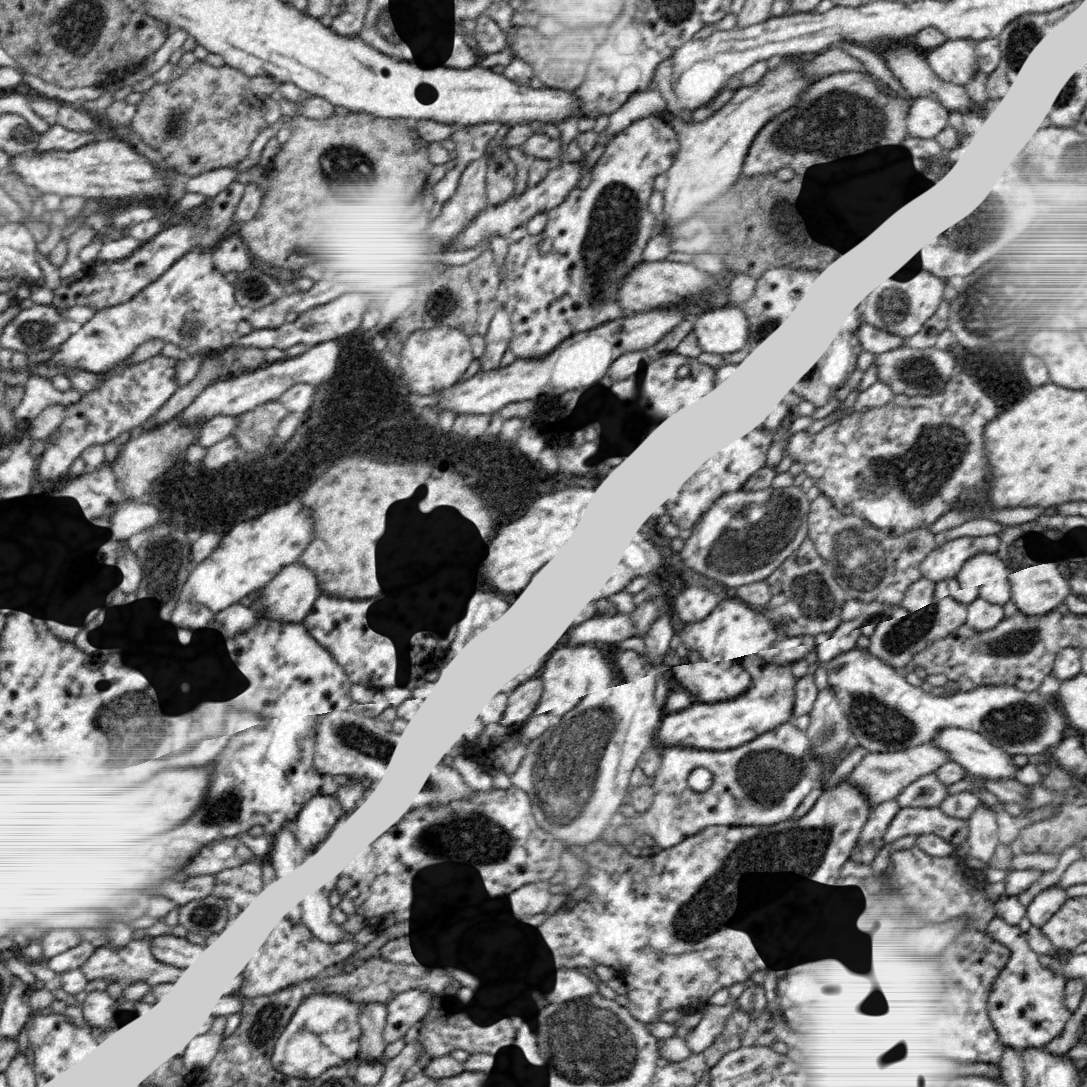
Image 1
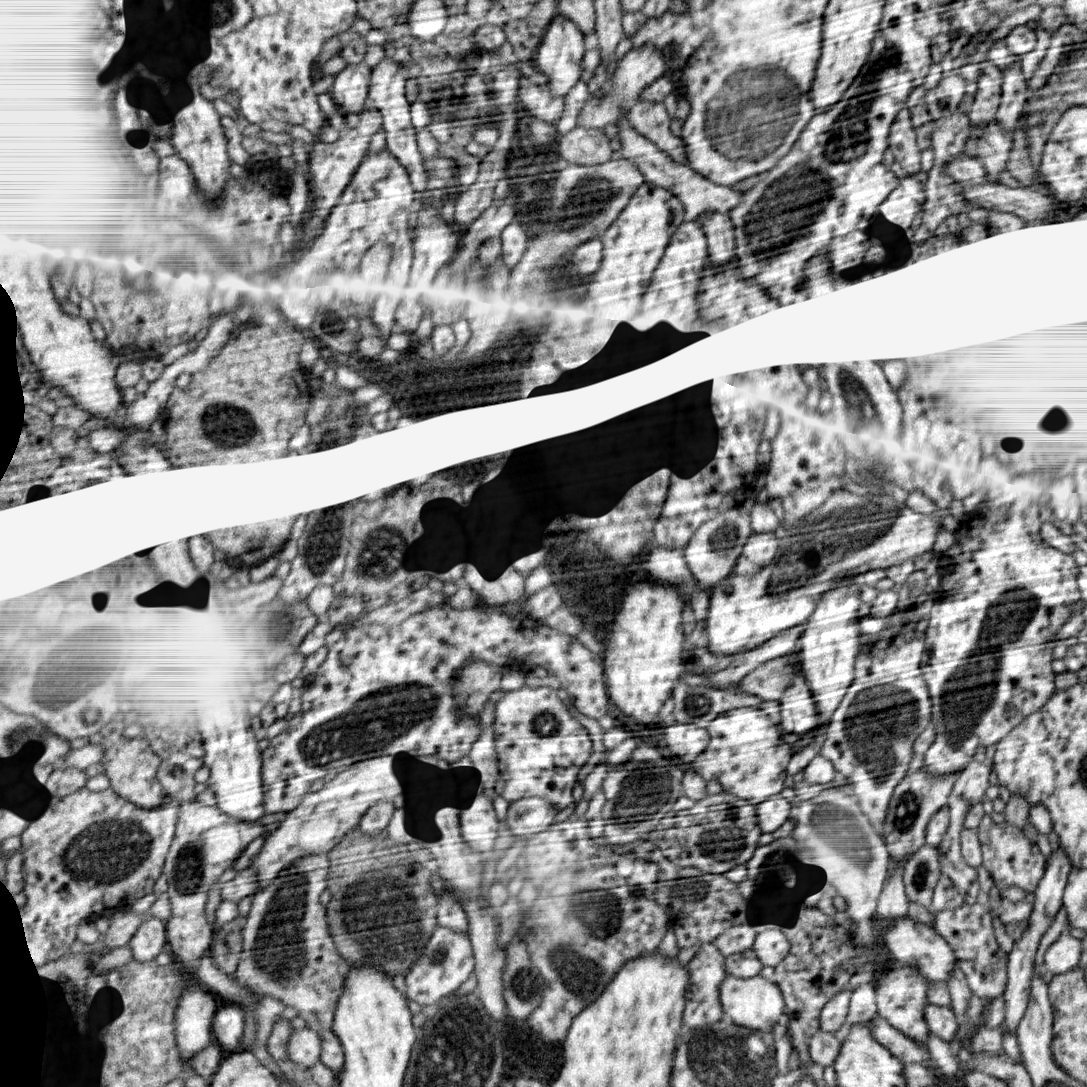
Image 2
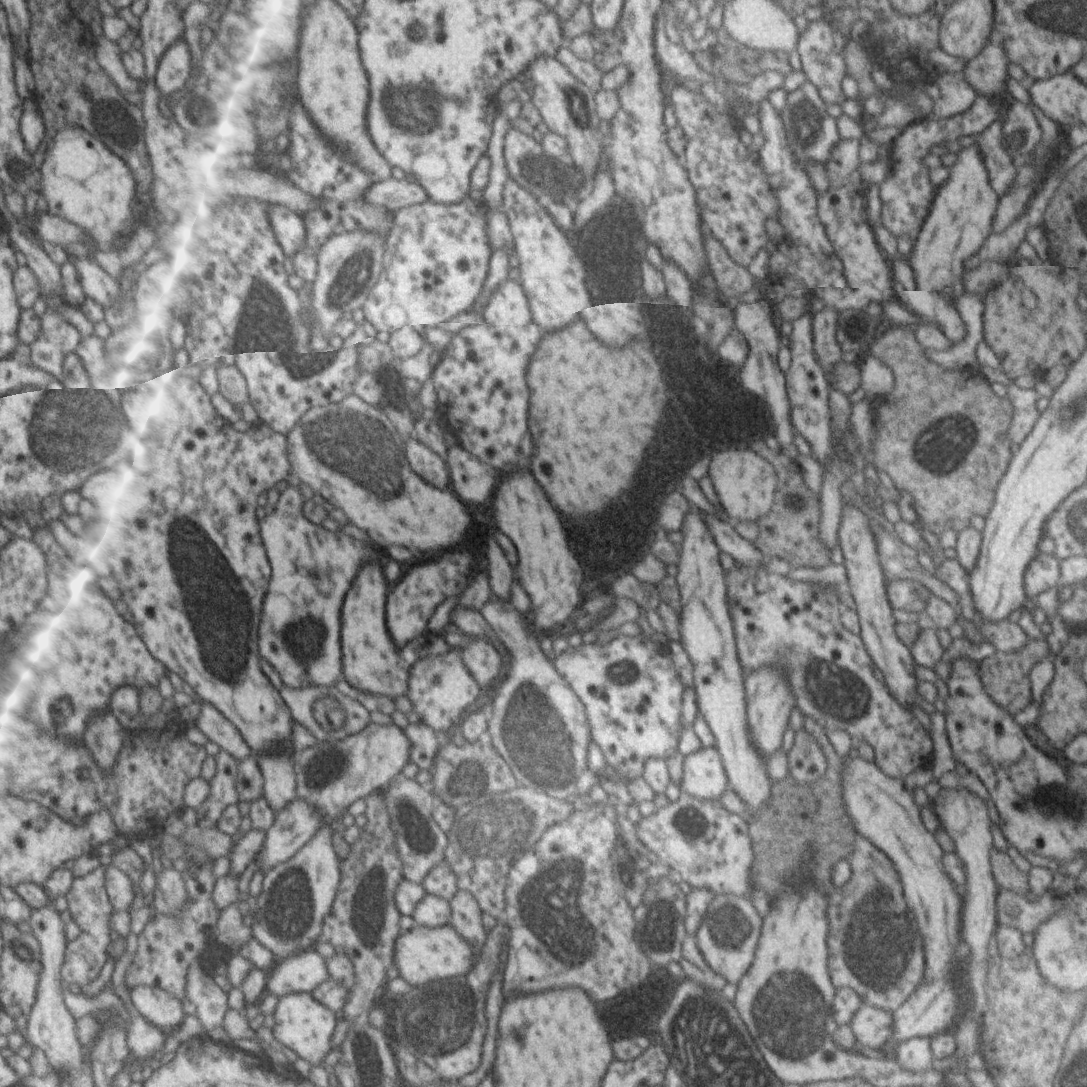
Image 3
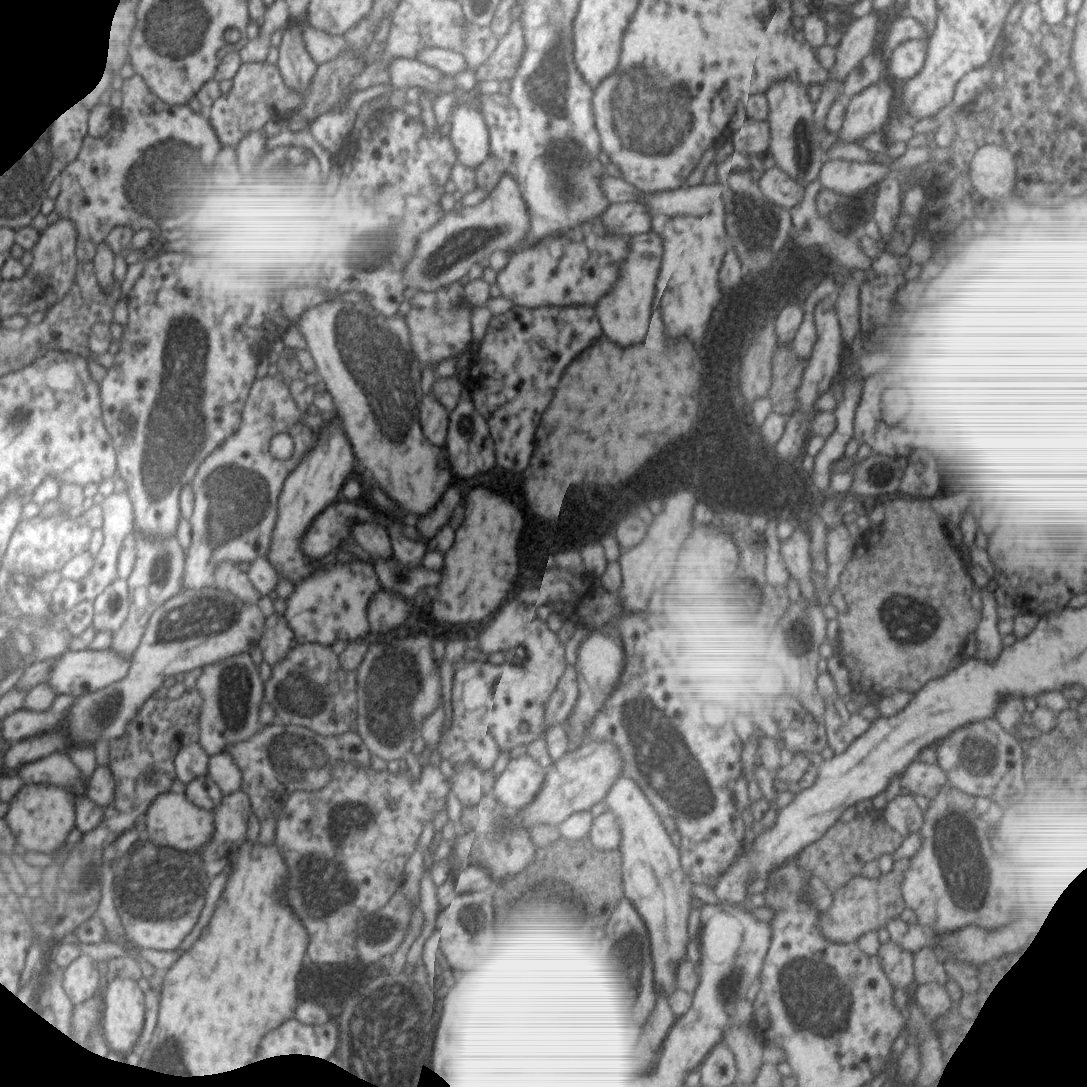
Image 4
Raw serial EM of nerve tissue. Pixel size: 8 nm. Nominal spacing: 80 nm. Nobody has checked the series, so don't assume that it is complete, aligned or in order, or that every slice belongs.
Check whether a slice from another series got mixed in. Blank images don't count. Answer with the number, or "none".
none

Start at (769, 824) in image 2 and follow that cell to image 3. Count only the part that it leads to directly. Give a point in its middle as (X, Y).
(425, 742)

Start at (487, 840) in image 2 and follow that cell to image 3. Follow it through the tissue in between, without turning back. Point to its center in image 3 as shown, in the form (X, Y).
(703, 777)

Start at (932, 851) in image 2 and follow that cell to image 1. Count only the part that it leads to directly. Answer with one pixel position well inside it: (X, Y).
(928, 791)

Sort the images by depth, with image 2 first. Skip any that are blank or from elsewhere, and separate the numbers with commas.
2, 4, 1, 3

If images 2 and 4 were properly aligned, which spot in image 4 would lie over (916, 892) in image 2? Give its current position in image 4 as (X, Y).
(101, 627)

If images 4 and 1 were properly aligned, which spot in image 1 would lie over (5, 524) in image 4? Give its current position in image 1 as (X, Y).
(948, 931)

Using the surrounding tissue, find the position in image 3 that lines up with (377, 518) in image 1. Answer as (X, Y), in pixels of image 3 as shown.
(596, 397)

